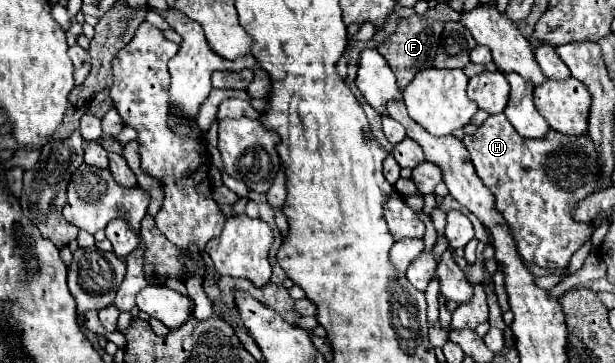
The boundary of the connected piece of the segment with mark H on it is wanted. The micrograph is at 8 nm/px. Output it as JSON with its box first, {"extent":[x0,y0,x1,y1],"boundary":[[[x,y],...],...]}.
{"extent":[461,114,599,270],"boundary":[[[495,114],[495,116],[489,116],[483,122],[483,126],[477,128],[475,134],[465,136],[461,142],[469,150],[479,178],[493,192],[497,210],[509,222],[509,228],[513,232],[513,238],[517,242],[517,252],[521,254],[521,258],[541,268],[565,270],[569,266],[571,256],[579,250],[579,246],[587,240],[591,232],[589,224],[577,224],[571,218],[573,206],[585,196],[593,194],[597,186],[599,160],[597,160],[595,144],[591,142],[591,138],[579,136],[579,138],[569,140],[567,136],[561,136],[551,130],[549,136],[543,140],[529,140],[517,134],[517,130],[507,122],[505,114]]]}

